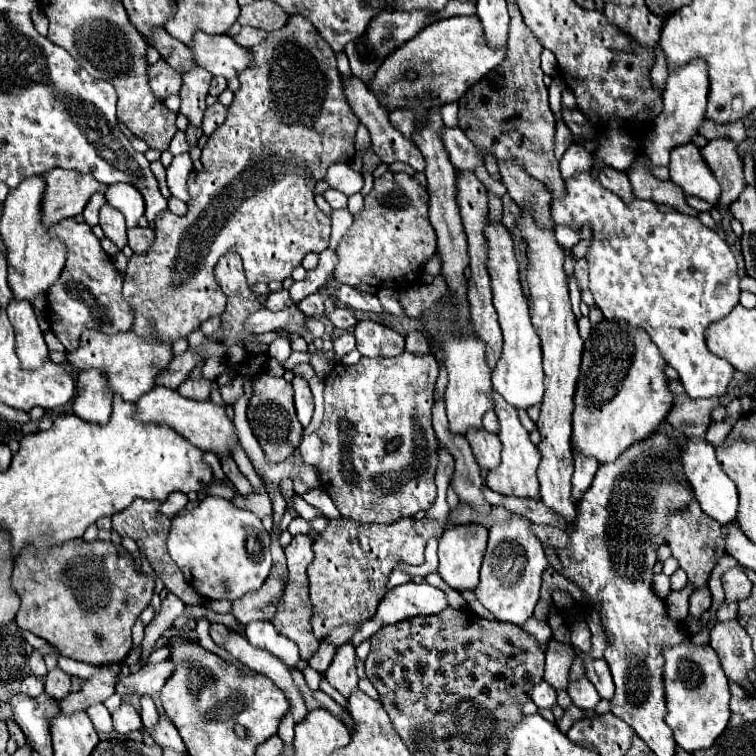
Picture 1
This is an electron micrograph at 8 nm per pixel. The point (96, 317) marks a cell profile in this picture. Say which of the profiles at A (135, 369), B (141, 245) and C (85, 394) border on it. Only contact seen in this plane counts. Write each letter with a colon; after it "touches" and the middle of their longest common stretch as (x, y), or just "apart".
A: touches (97, 330)
B: apart
C: apart

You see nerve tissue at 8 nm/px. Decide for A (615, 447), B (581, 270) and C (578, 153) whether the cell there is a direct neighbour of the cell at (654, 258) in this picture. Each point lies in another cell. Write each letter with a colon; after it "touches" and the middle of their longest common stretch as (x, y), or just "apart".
A: touches (645, 331)
B: touches (587, 272)
C: touches (577, 174)

